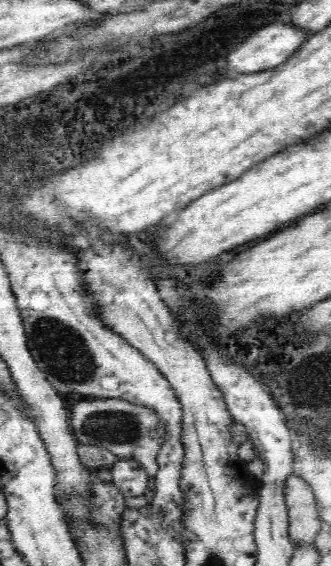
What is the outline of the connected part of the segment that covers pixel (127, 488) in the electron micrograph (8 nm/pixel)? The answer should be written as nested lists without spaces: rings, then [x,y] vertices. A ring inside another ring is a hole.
[[[120,460],[114,463],[110,466],[110,475],[110,482],[120,490],[126,501],[146,493],[149,475],[138,460]]]

